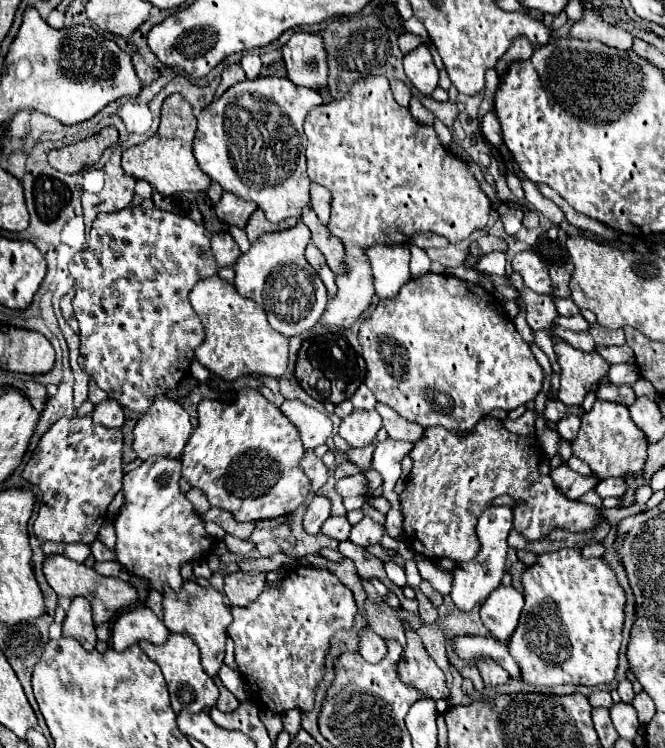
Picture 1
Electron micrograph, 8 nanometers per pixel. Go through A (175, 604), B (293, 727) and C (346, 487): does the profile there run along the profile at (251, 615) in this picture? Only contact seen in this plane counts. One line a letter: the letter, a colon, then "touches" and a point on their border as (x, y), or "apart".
A: touches (230, 622)
B: touches (292, 709)
C: apart

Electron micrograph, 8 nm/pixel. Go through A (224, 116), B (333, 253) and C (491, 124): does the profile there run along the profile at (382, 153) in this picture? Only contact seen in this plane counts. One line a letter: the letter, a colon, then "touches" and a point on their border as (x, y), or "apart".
A: touches (305, 141)
B: touches (344, 250)
C: apart

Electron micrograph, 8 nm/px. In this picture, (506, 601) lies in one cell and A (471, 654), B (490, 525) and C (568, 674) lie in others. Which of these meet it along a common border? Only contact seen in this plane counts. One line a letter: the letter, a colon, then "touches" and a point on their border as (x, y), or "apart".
A: touches (498, 639)
B: touches (489, 593)
C: touches (519, 615)

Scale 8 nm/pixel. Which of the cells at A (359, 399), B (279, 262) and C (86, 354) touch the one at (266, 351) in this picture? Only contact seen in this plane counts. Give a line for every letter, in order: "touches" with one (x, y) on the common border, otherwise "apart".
A: apart
B: touches (261, 308)
C: touches (197, 313)

